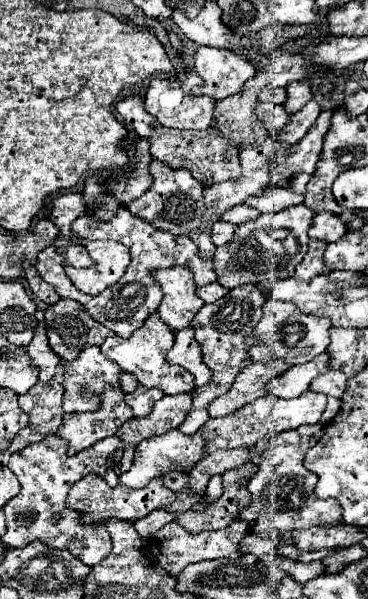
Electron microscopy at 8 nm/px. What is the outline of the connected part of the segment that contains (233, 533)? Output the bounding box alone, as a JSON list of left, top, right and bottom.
[152,520,248,576]

